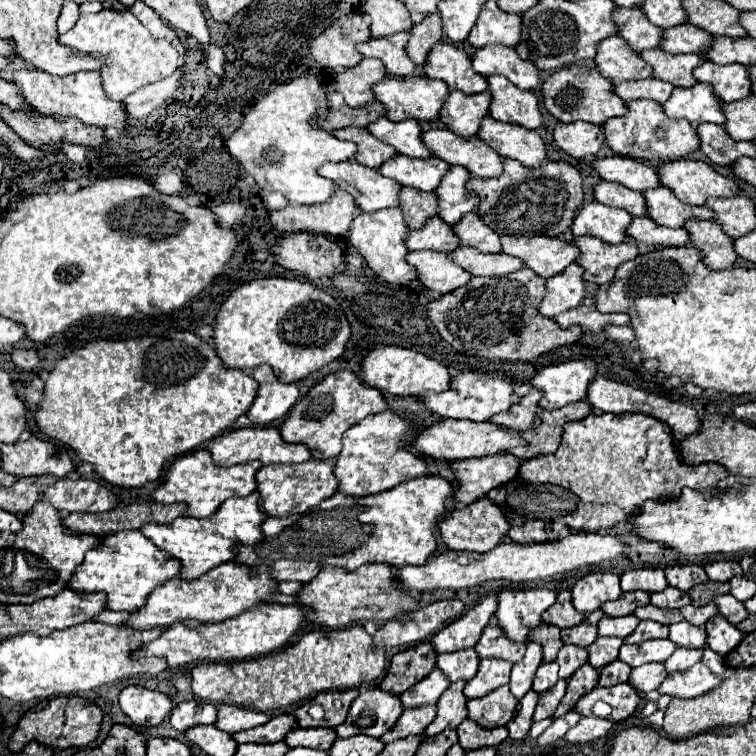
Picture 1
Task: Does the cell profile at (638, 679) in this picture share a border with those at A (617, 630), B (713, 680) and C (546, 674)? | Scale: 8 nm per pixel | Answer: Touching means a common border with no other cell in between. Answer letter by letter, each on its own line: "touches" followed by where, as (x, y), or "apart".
A: apart
B: touches (662, 682)
C: apart

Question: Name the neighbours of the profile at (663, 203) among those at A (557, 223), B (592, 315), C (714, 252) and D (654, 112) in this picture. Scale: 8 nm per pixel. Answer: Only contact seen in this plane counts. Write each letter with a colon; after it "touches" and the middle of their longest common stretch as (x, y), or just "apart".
A: apart
B: apart
C: touches (699, 219)
D: apart

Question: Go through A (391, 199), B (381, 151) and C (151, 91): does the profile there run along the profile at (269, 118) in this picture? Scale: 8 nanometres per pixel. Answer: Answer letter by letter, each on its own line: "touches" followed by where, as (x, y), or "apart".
A: touches (332, 162)
B: touches (347, 140)
C: apart

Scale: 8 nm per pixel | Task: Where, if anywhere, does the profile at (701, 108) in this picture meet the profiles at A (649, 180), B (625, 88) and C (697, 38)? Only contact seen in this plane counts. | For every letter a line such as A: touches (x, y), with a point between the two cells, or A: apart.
A: apart
B: touches (670, 96)
C: apart

